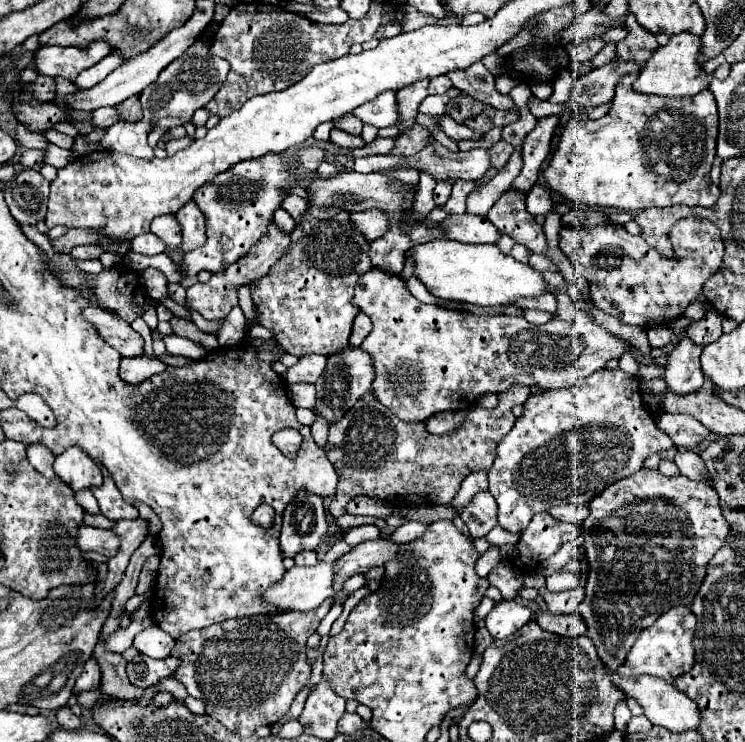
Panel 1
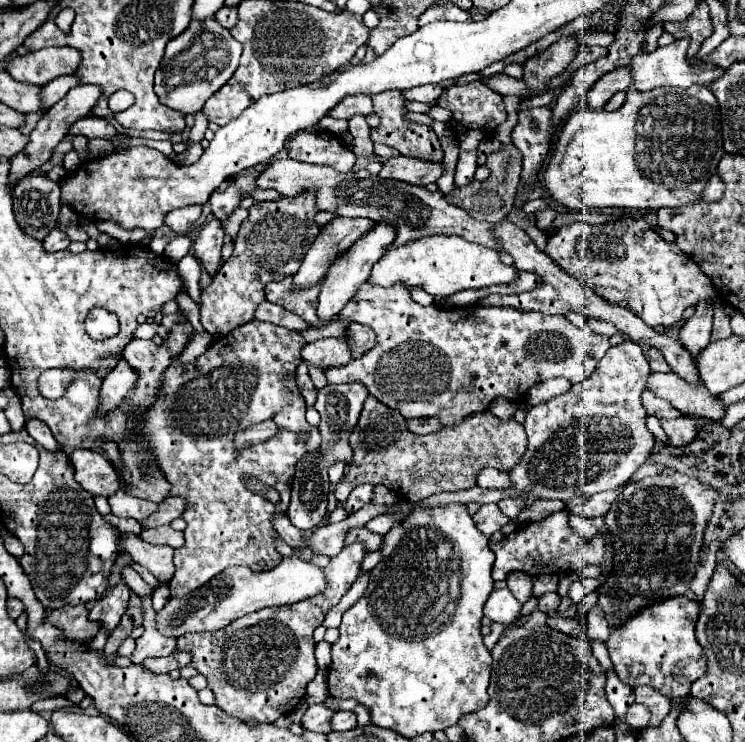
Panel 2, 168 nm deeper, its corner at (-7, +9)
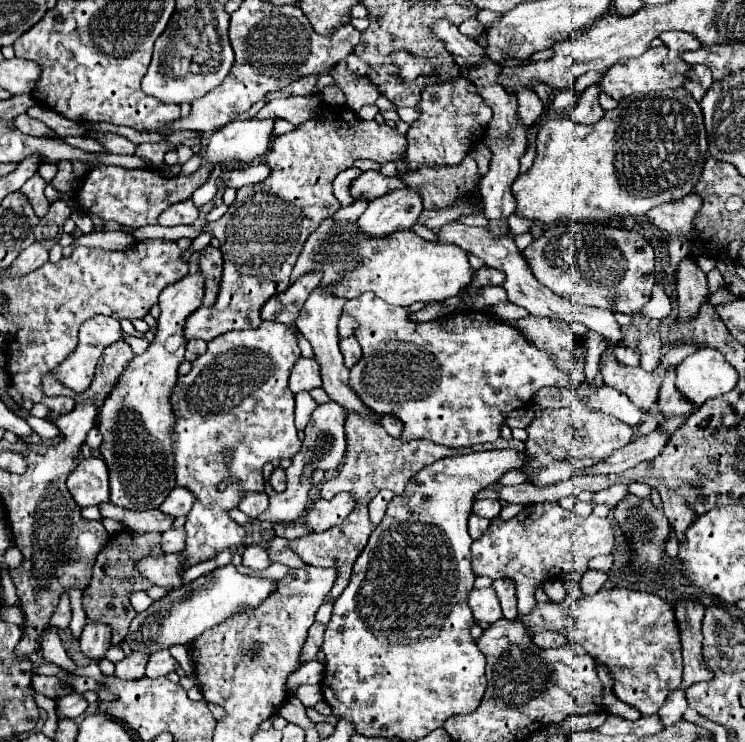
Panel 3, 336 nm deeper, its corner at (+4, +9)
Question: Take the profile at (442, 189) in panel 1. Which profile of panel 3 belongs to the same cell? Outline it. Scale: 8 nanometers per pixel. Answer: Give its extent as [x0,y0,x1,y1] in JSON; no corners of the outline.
[407,76,491,170]

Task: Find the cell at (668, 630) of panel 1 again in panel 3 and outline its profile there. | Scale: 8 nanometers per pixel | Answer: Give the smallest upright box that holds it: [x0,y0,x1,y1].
[519,586,683,716]

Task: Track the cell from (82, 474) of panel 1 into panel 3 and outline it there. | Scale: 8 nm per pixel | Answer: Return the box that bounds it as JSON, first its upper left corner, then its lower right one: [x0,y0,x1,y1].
[67,458,109,508]

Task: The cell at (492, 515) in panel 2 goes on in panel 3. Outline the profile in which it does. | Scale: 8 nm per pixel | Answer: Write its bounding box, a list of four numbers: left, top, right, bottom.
[469,514,489,540]

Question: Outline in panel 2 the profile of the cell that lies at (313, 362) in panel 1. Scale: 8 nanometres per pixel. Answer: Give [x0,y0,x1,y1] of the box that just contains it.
[324,280,610,426]

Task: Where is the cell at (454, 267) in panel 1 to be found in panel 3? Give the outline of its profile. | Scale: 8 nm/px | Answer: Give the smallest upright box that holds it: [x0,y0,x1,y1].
[289,218,473,308]

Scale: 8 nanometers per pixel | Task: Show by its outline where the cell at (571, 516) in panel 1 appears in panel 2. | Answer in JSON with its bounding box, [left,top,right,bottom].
[566,490,620,518]

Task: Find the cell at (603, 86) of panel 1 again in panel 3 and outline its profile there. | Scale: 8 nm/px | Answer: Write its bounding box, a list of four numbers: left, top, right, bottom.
[569,84,605,124]

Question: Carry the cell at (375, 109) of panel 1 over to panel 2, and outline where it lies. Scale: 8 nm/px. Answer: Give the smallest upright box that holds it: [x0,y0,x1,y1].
[330,94,374,120]

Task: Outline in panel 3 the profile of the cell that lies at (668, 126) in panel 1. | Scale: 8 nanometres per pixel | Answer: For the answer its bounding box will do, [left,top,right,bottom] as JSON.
[511,88,707,224]

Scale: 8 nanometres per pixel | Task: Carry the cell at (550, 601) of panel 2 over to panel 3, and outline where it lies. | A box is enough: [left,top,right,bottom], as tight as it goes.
[471,504,615,614]

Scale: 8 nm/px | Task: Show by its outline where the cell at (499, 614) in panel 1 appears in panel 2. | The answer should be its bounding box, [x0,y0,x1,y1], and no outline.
[484,588,522,624]

